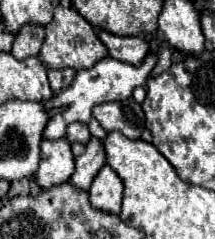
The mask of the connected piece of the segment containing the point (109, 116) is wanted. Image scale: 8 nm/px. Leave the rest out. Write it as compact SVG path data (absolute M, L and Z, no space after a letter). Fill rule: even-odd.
M133 98L99 104L93 108L93 116L107 132L117 130L131 140L141 138L141 132L145 130L145 114L141 104L137 104Z

